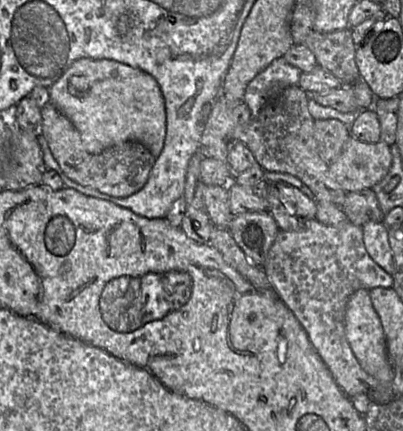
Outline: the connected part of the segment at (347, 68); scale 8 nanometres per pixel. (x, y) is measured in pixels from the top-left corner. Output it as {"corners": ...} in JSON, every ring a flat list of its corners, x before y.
{"corners":[[351,28,329,33,314,30,305,38,303,45,314,54,317,64,337,77,343,86,350,87,361,79]]}

